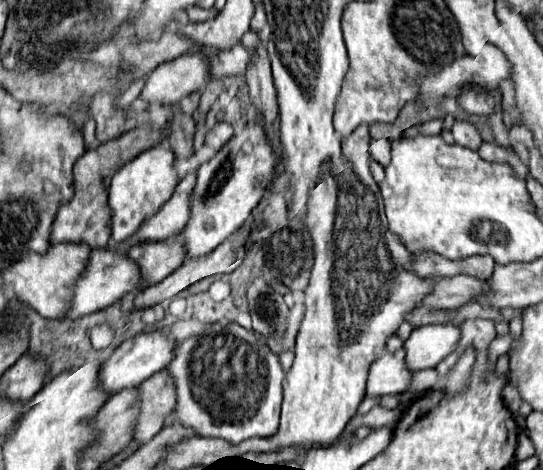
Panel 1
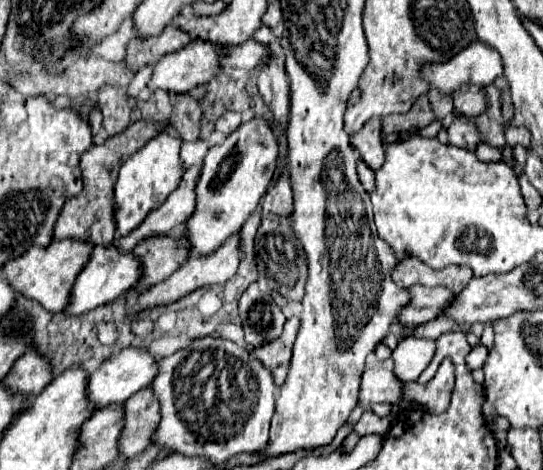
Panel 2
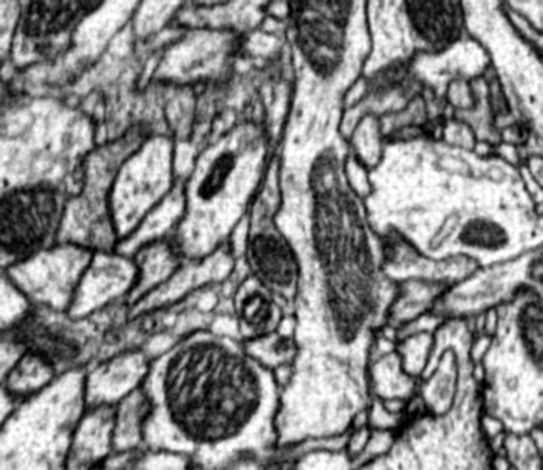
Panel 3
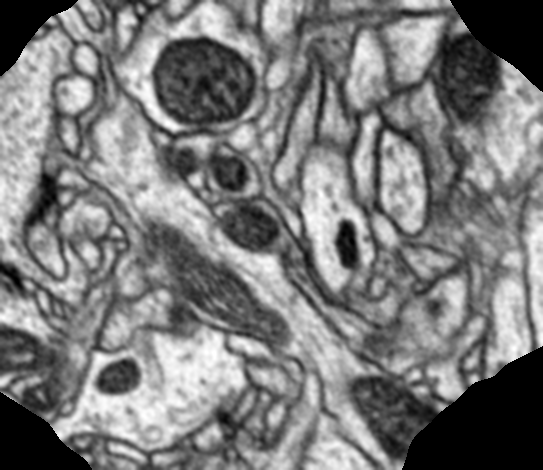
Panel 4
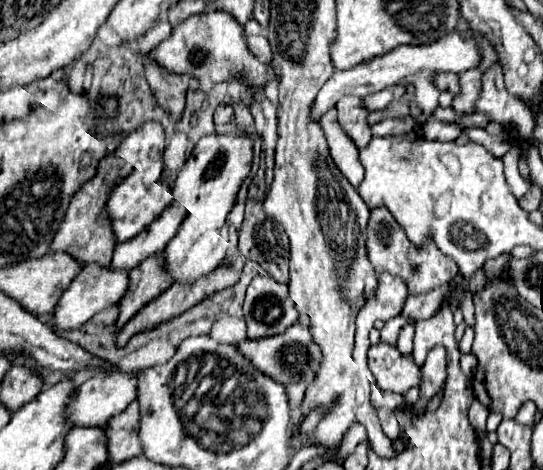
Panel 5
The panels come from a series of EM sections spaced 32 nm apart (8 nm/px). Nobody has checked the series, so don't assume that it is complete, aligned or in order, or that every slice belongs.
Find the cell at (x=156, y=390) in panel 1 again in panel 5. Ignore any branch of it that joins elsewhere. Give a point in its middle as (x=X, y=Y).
(x=121, y=432)

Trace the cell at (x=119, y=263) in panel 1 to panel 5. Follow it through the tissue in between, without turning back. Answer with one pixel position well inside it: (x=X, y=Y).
(x=95, y=290)

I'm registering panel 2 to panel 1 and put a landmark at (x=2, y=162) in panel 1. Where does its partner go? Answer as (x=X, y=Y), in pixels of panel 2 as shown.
(x=9, y=159)

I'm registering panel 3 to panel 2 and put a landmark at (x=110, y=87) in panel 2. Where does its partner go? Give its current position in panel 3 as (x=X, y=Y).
(x=113, y=87)

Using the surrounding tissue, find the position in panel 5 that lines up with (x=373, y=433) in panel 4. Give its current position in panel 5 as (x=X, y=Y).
(x=317, y=22)

